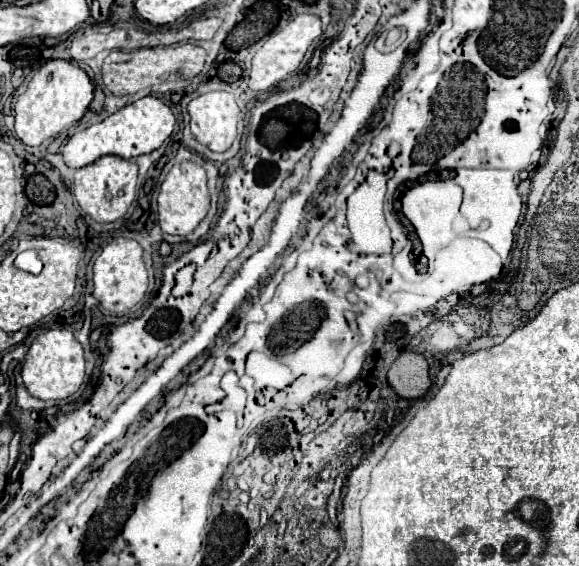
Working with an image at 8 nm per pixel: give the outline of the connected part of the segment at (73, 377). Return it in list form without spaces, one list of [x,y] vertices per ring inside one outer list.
[[[54,328],[38,334],[26,354],[22,366],[22,380],[28,394],[40,400],[60,400],[78,392],[84,382],[84,350],[80,342],[72,336],[70,330],[64,328]]]

